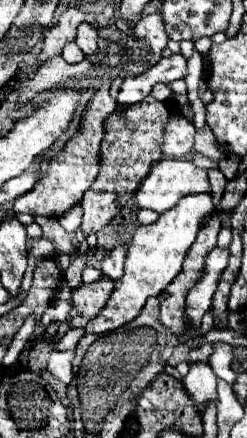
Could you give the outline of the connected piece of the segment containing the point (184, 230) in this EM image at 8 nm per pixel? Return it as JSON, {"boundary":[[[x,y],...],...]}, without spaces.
{"boundary":[[[193,195],[193,197],[183,197],[173,209],[165,211],[155,223],[141,225],[135,231],[127,249],[125,275],[121,281],[117,281],[105,309],[93,321],[89,321],[89,331],[109,333],[131,323],[141,313],[147,299],[159,295],[161,289],[165,289],[181,273],[183,259],[187,257],[187,251],[191,249],[199,233],[199,223],[211,211],[213,211],[211,195]]]}

